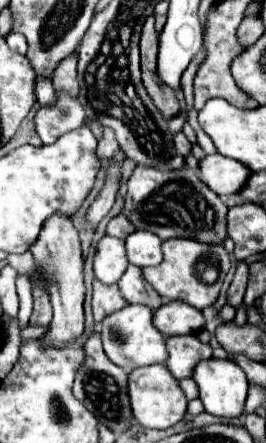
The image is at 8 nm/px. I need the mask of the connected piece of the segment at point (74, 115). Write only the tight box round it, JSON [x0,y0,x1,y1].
[34,94,86,146]

